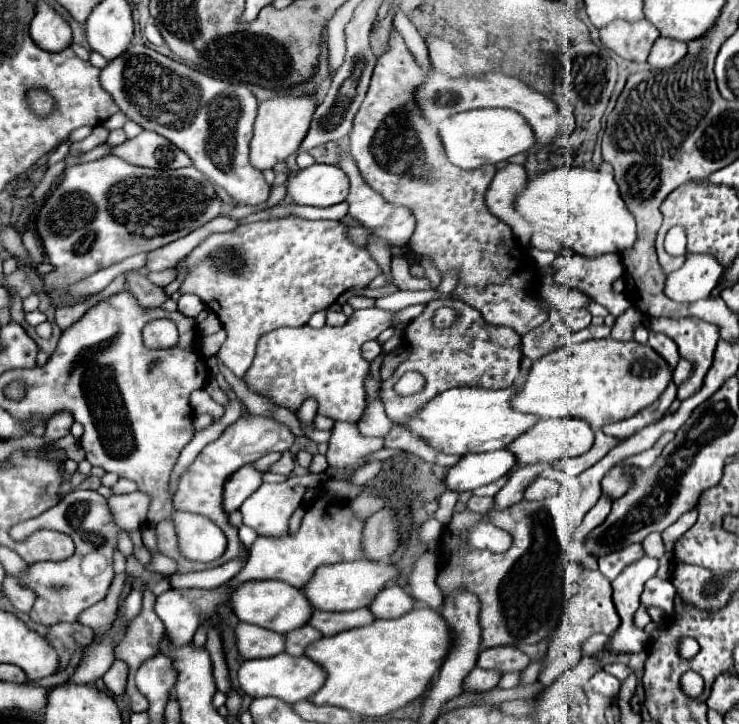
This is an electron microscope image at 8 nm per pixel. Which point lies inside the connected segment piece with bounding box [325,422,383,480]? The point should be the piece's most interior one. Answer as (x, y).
(348, 448)

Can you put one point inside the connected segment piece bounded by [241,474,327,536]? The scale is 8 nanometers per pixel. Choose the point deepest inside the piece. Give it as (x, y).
(268, 509)

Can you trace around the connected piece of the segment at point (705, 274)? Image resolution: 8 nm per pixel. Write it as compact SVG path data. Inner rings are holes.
M689 254L685 264L667 276L665 296L681 304L703 300L717 286L721 272L723 266L711 254Z

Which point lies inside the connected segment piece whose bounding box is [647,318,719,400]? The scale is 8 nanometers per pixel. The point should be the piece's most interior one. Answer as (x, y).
(696, 340)

